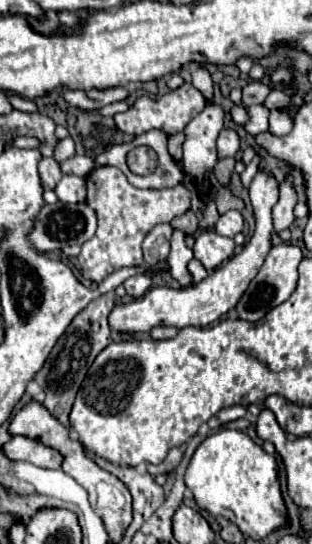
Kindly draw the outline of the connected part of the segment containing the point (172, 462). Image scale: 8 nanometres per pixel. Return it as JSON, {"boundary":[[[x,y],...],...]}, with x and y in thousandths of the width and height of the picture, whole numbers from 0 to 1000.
{"boundary":[[[548,825],[542,836],[535,836],[535,844],[522,851],[510,851],[510,855],[471,855],[471,866],[484,873],[510,873],[510,869],[529,869],[535,873],[535,869],[548,869],[574,855],[580,840],[587,840],[587,829],[580,825]]]}

